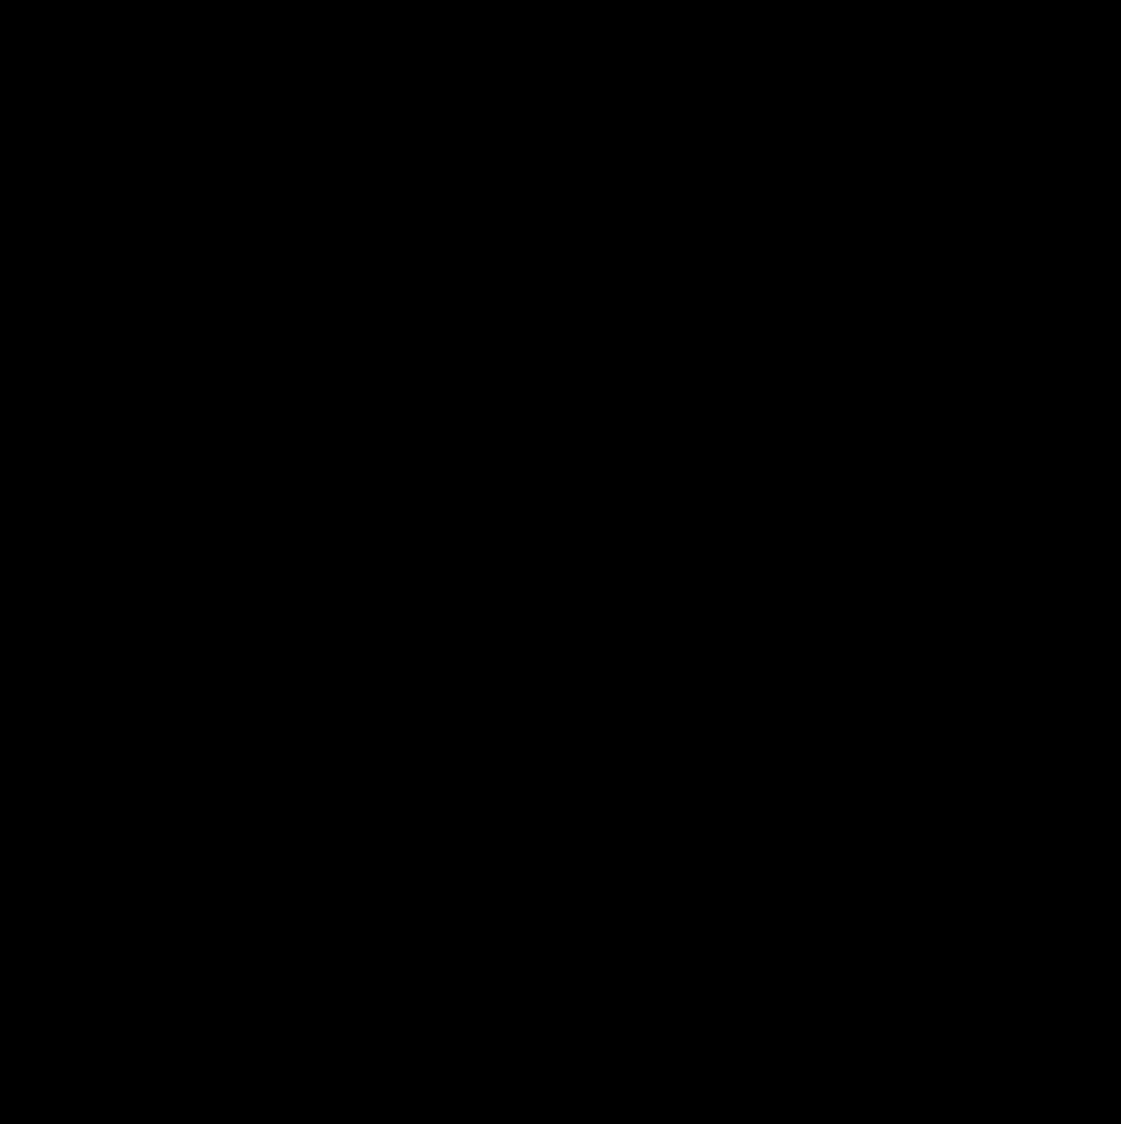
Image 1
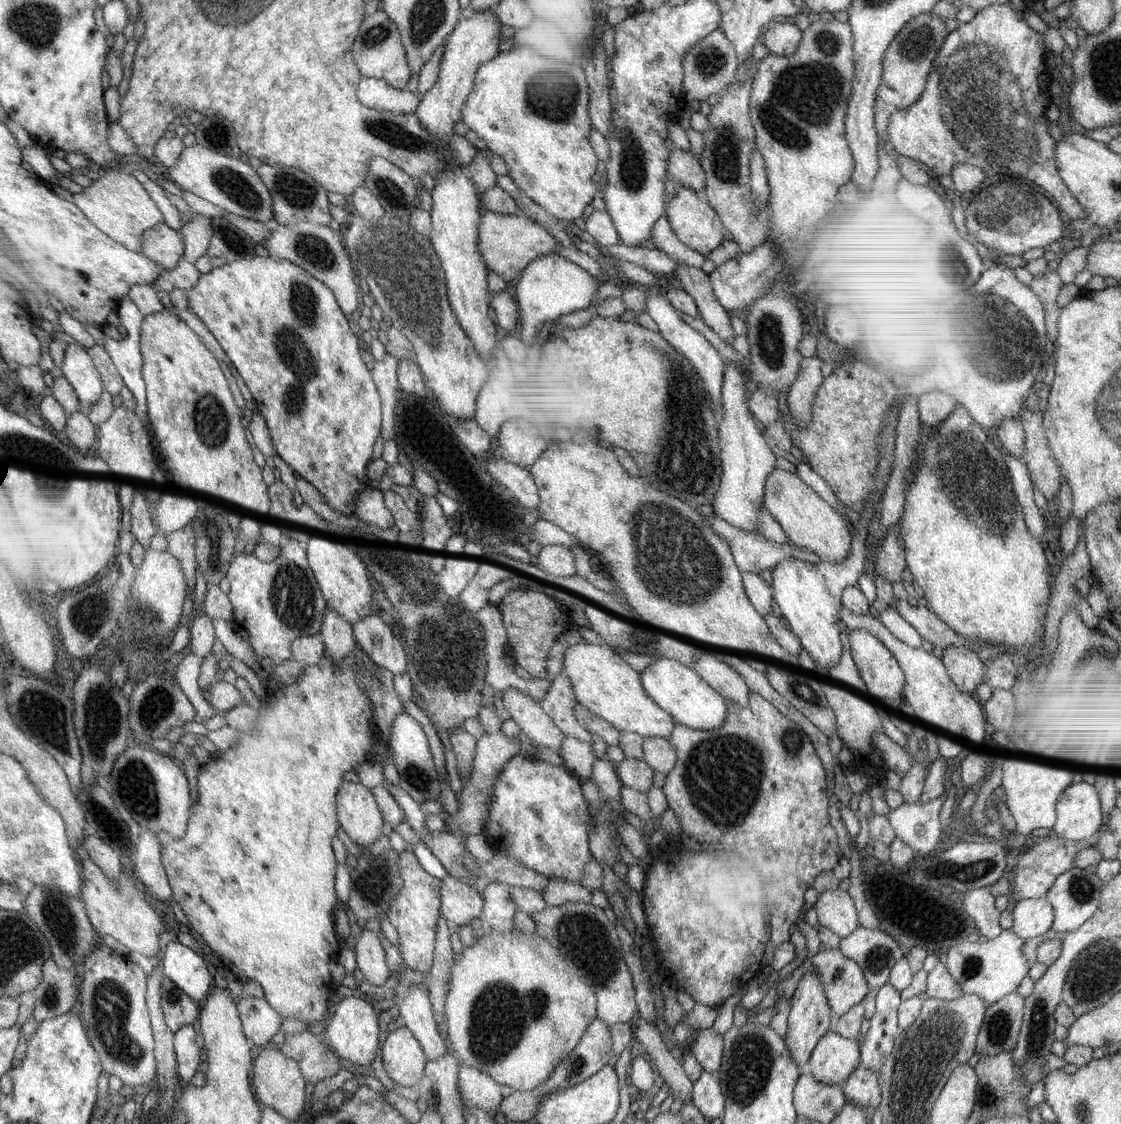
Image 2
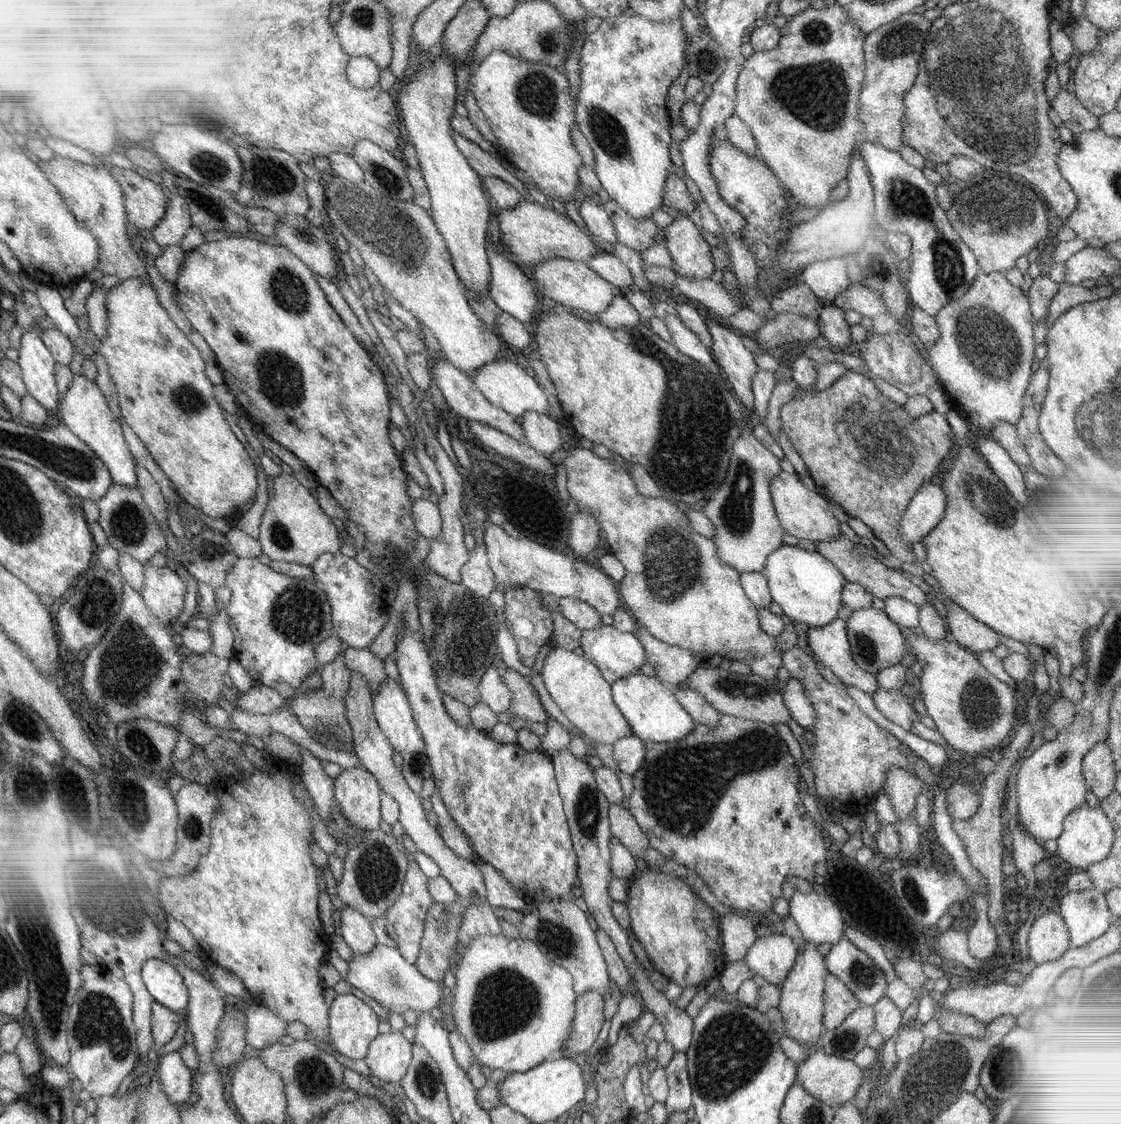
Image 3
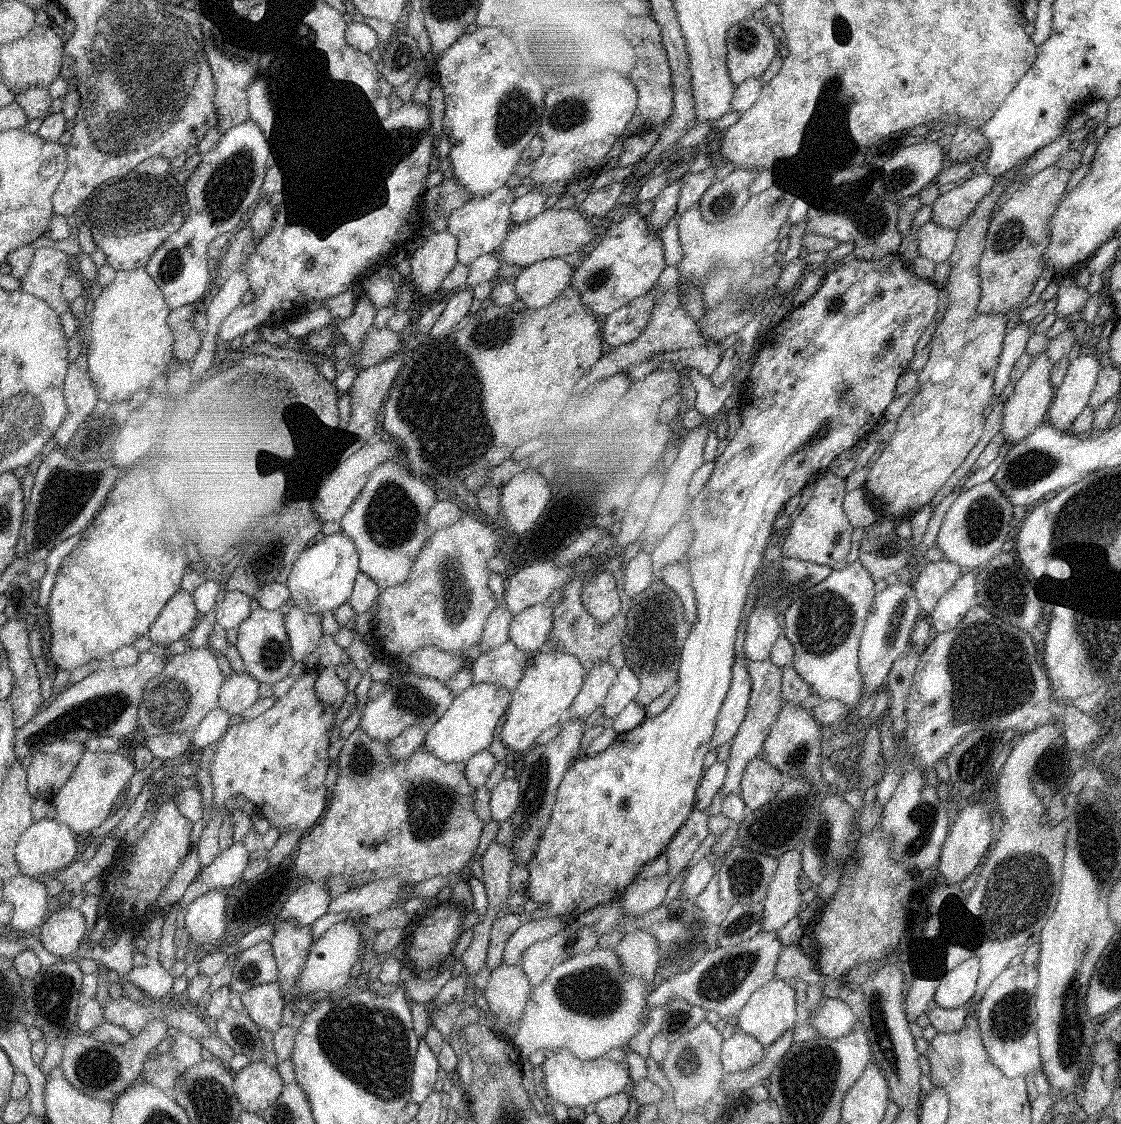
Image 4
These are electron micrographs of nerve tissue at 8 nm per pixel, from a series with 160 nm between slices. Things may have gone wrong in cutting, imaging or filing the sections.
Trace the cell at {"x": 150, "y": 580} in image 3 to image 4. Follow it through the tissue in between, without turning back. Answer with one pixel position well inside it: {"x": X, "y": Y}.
{"x": 935, "y": 578}

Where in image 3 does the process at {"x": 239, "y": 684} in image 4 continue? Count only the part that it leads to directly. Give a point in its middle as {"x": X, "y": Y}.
{"x": 893, "y": 706}

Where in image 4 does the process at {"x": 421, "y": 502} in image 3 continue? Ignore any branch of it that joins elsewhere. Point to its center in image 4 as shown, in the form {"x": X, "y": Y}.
{"x": 670, "y": 548}

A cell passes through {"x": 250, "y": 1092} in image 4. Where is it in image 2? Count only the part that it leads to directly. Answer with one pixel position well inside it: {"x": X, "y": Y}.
{"x": 835, "y": 1061}

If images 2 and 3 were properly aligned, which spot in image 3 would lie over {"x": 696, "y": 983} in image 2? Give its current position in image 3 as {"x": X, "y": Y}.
{"x": 670, "y": 976}

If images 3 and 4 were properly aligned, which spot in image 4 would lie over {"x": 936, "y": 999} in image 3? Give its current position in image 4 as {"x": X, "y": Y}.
{"x": 169, "y": 998}

